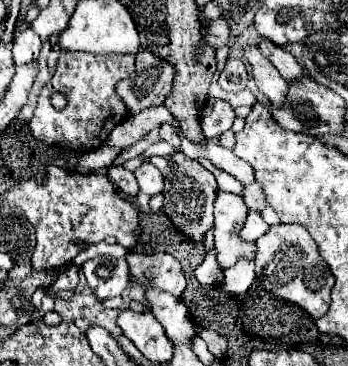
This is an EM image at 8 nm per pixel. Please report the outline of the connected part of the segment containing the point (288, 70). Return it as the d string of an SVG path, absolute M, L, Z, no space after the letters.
M261 39L259 49L277 67L277 71L287 79L287 83L295 83L303 77L303 67L297 63L297 59L291 53L283 51L279 45L275 45L267 39Z

